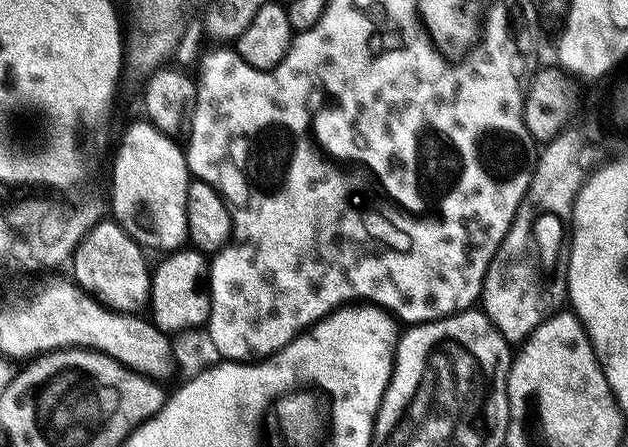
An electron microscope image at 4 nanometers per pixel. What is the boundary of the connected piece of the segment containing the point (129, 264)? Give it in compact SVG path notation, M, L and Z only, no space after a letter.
M102 221L95 224L79 241L71 260L73 267L72 282L82 292L122 313L141 313L146 310L149 301L149 281L151 263L145 260L146 252L115 221Z

